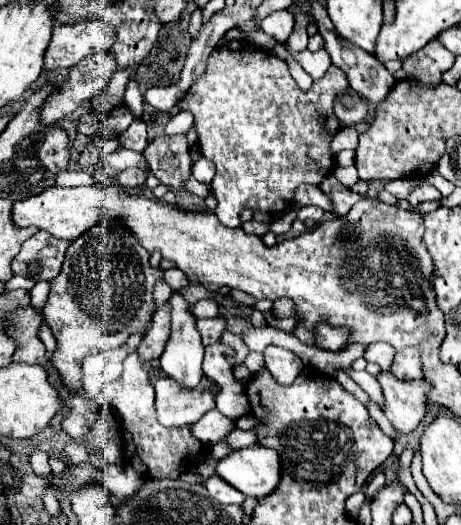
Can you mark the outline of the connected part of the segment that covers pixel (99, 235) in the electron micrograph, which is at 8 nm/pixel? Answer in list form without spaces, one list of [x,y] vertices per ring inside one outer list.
[[[100,222],[70,242],[66,260],[62,264],[60,274],[50,282],[48,302],[42,310],[46,324],[50,326],[52,334],[56,336],[56,352],[52,354],[54,366],[60,372],[62,380],[68,382],[70,390],[80,390],[80,364],[86,356],[98,354],[104,350],[118,348],[124,344],[132,334],[146,330],[154,316],[154,286],[164,280],[162,268],[152,268],[148,262],[148,250],[136,240],[136,236],[122,224],[114,222]]]

